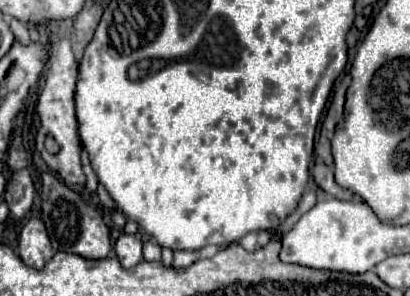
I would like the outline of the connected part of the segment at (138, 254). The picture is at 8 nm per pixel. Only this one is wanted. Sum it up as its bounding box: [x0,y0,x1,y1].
[116,234,142,268]

